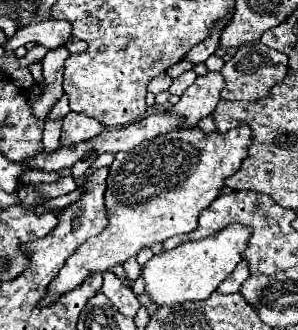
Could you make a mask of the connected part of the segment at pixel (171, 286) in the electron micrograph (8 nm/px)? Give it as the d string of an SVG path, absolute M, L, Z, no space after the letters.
M232 224L210 238L198 240L198 242L184 242L184 246L178 246L170 252L162 252L160 256L154 256L142 268L142 278L146 284L144 292L156 306L176 306L188 300L192 302L206 300L240 262L240 254L246 246L248 236L250 236L250 228L242 224L240 226Z

